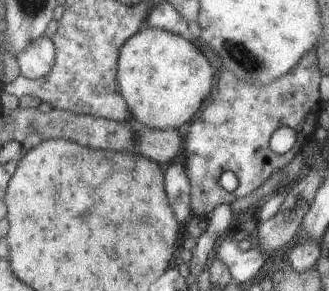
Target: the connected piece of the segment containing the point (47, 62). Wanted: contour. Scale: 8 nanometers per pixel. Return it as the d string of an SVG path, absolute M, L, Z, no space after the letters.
M38 37L36 41L28 43L28 47L18 53L17 60L24 77L40 79L52 71L56 61L56 47L50 38Z

